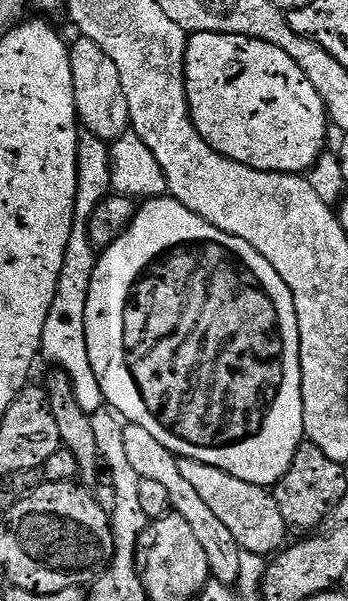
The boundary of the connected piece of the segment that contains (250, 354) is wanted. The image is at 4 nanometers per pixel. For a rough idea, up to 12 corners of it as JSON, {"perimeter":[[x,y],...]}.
{"perimeter":[[148,199],[102,249],[104,401],[274,486],[304,443],[295,299]]}

